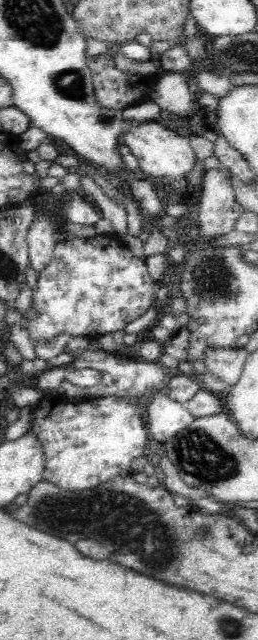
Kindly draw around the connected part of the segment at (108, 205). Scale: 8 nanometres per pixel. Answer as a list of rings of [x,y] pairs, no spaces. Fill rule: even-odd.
[[[81,175],[79,179],[81,183],[81,189],[85,191],[85,195],[91,195],[91,199],[97,203],[97,207],[101,209],[103,217],[111,221],[111,225],[115,227],[115,233],[119,233],[119,237],[127,235],[129,233],[129,225],[127,225],[127,211],[123,205],[117,205],[113,199],[109,199],[103,191],[101,185],[97,185],[97,181],[93,181],[91,177],[87,175]]]

